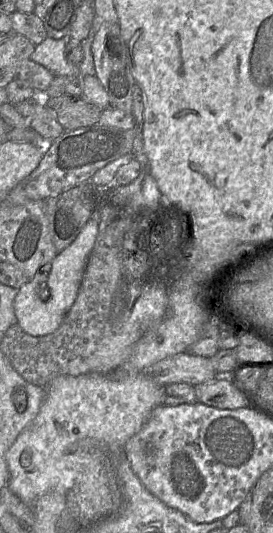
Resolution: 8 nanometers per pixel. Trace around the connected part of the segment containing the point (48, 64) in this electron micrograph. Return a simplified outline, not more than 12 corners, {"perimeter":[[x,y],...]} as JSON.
{"perimeter":[[47,37],[30,60],[55,77],[80,76],[65,50],[68,39]]}

